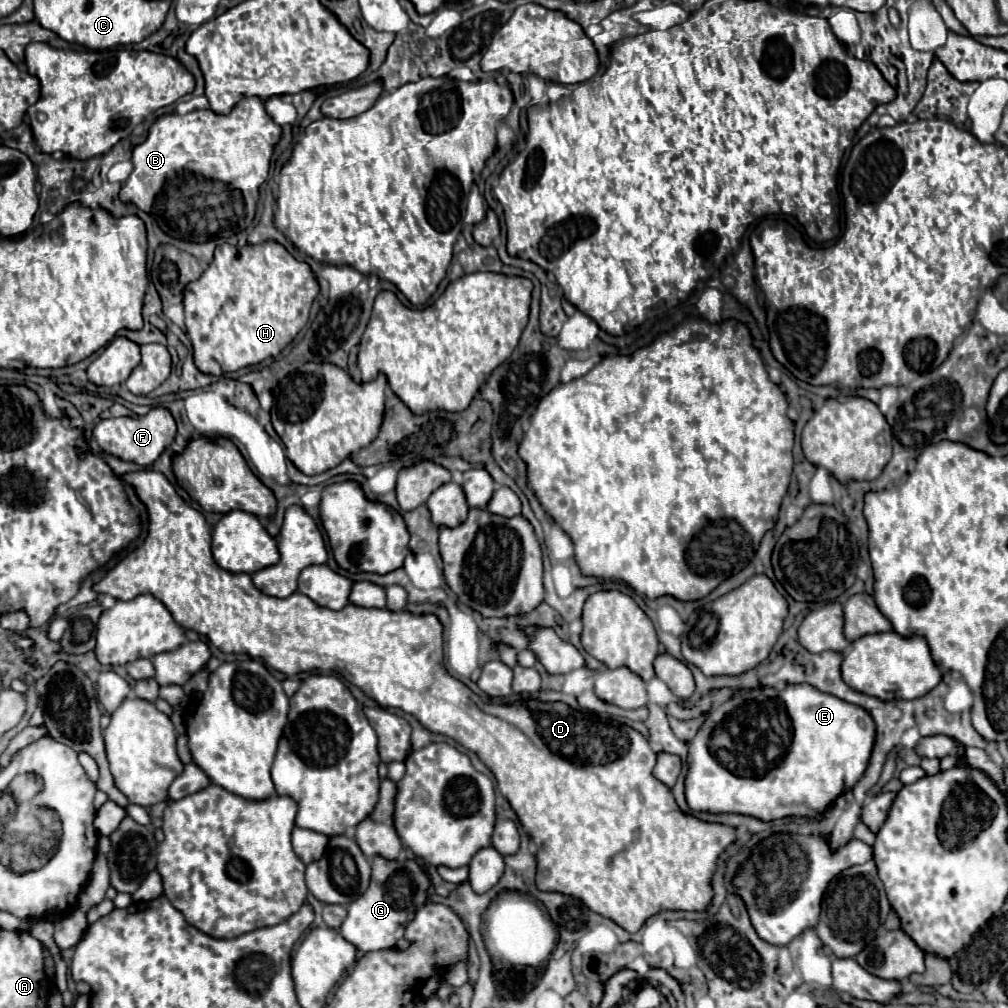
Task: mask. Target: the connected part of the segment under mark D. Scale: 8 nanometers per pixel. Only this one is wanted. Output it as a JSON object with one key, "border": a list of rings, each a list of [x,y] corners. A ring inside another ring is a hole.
{"border":[[[137,471],[137,473],[127,473],[121,477],[123,481],[131,483],[139,495],[139,499],[147,505],[147,511],[149,511],[149,535],[147,539],[143,541],[143,547],[139,547],[135,553],[127,555],[123,561],[119,561],[107,575],[101,583],[95,585],[95,591],[97,593],[107,593],[115,599],[121,599],[121,601],[131,601],[143,593],[151,593],[153,597],[157,597],[167,609],[169,613],[173,615],[173,619],[183,625],[185,629],[193,629],[197,631],[199,635],[205,635],[209,637],[209,641],[219,647],[221,651],[225,653],[245,653],[249,657],[261,657],[261,661],[285,675],[297,675],[297,673],[303,673],[303,671],[319,671],[319,673],[327,673],[327,671],[333,671],[335,675],[343,677],[345,681],[353,683],[355,687],[359,687],[367,697],[375,699],[379,705],[383,707],[397,707],[397,709],[403,709],[405,713],[411,713],[419,719],[419,723],[433,731],[433,733],[441,733],[441,735],[447,735],[451,739],[455,739],[459,745],[463,745],[465,749],[477,753],[477,757],[487,765],[487,769],[495,775],[497,779],[497,787],[501,791],[501,795],[509,801],[509,805],[513,807],[513,811],[517,813],[519,821],[521,821],[521,827],[525,829],[525,833],[531,837],[531,841],[537,845],[537,853],[535,853],[535,859],[537,859],[537,889],[539,891],[557,891],[557,893],[565,893],[565,895],[571,895],[571,897],[577,897],[581,899],[591,911],[597,911],[599,915],[607,917],[607,919],[613,919],[617,925],[621,925],[625,931],[629,933],[637,933],[641,929],[641,925],[655,913],[659,911],[665,911],[665,909],[679,909],[679,911],[705,911],[711,897],[713,897],[713,891],[711,891],[711,877],[713,877],[713,871],[715,871],[715,861],[719,857],[719,853],[729,845],[733,843],[735,839],[735,833],[733,833],[733,827],[729,825],[721,825],[721,823],[707,823],[707,821],[701,821],[693,815],[687,815],[683,813],[675,799],[673,799],[673,793],[669,787],[665,787],[661,781],[657,781],[653,777],[653,767],[655,767],[655,753],[653,749],[649,747],[647,739],[631,729],[629,725],[623,725],[619,721],[613,721],[613,719],[601,719],[597,713],[591,713],[591,711],[577,711],[577,709],[571,709],[567,703],[561,703],[561,701],[551,701],[551,703],[545,703],[545,701],[539,701],[539,699],[521,699],[521,701],[515,701],[515,703],[509,703],[509,705],[491,705],[491,703],[483,703],[465,683],[461,683],[459,679],[451,677],[443,665],[443,639],[441,639],[441,623],[435,615],[413,615],[409,611],[389,611],[389,609],[363,609],[363,607],[357,607],[357,605],[347,605],[343,607],[341,611],[329,611],[327,607],[317,607],[307,595],[301,595],[301,593],[293,593],[289,595],[287,599],[277,599],[277,597],[269,597],[261,591],[257,591],[257,587],[253,585],[251,581],[251,575],[247,573],[231,573],[231,571],[225,571],[221,569],[213,555],[211,555],[211,531],[209,531],[209,525],[205,521],[205,517],[189,507],[179,495],[177,491],[173,489],[173,485],[165,479],[163,473],[157,473],[157,471]]]}

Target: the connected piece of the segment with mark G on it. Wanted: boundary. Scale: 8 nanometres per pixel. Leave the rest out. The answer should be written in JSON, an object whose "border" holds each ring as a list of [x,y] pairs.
{"border":[[[373,855],[371,867],[373,873],[369,889],[349,905],[345,923],[341,925],[341,935],[363,953],[395,947],[405,933],[405,925],[415,917],[417,909],[429,901],[427,889],[431,883],[425,869],[415,859],[389,861]]]}

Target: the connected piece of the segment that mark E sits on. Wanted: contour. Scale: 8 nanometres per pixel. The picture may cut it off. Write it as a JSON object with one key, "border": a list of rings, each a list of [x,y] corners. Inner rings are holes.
{"border":[[[807,683],[803,685],[787,685],[785,689],[777,691],[771,687],[757,687],[757,689],[747,689],[735,693],[731,699],[723,701],[717,705],[697,731],[697,735],[687,743],[689,745],[689,759],[687,759],[687,775],[685,775],[685,799],[687,805],[693,811],[709,811],[709,813],[743,813],[743,815],[753,815],[757,819],[769,821],[769,819],[781,819],[787,815],[803,815],[803,817],[813,817],[815,813],[823,813],[829,803],[833,803],[845,789],[851,789],[867,769],[871,749],[875,743],[875,723],[871,715],[853,703],[845,703],[843,699],[817,691],[815,687],[809,687]]]}

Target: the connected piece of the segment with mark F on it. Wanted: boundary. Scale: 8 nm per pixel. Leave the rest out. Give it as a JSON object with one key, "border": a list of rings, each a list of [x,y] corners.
{"border":[[[153,407],[147,415],[141,417],[111,417],[101,419],[93,429],[93,439],[101,447],[103,453],[115,455],[123,461],[133,461],[139,465],[153,463],[163,449],[175,439],[175,419],[169,409]]]}

